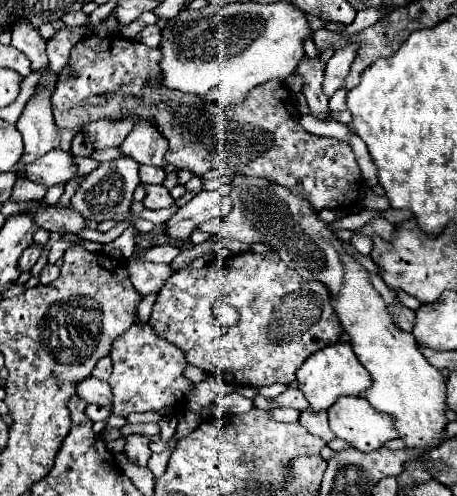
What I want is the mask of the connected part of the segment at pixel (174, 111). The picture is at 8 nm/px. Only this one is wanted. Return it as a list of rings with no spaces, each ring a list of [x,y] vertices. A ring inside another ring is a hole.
[[[97,35],[85,37],[73,47],[69,59],[77,77],[57,83],[51,97],[55,123],[67,129],[81,129],[105,117],[153,119],[169,141],[165,159],[177,169],[187,169],[195,175],[219,169],[231,177],[265,177],[303,195],[317,211],[345,209],[355,203],[363,187],[363,177],[351,145],[307,133],[299,123],[295,97],[281,81],[267,81],[255,87],[243,105],[223,111],[215,103],[201,101],[191,93],[167,89],[161,81],[161,69],[157,67],[159,59],[159,47],[145,47],[137,39],[123,39],[119,35],[105,39]],[[91,95],[107,95],[107,103],[97,109],[79,107],[79,103]]]

